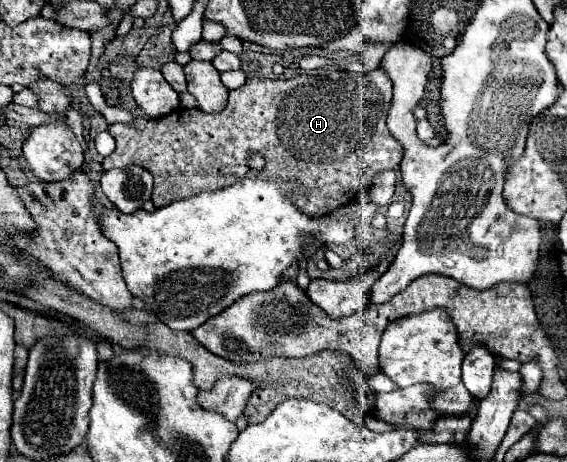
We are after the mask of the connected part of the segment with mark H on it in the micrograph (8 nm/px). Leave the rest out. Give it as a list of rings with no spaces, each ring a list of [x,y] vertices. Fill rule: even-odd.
[[[381,68],[357,80],[357,74],[343,74],[329,70],[321,74],[299,74],[289,80],[265,80],[249,78],[241,88],[229,92],[227,106],[219,114],[207,114],[201,110],[177,108],[175,112],[145,120],[135,118],[129,124],[111,124],[107,130],[117,142],[117,148],[107,156],[101,166],[103,170],[123,166],[143,166],[155,178],[151,202],[155,208],[167,206],[181,198],[189,198],[203,190],[219,190],[235,184],[235,180],[247,178],[297,178],[307,184],[309,194],[295,198],[301,212],[309,216],[323,216],[333,208],[353,202],[361,192],[373,186],[373,178],[379,172],[395,170],[401,164],[403,148],[389,134],[385,126],[387,110],[391,102],[391,80]],[[249,154],[261,154],[265,158],[263,170],[251,170],[247,166]]]

